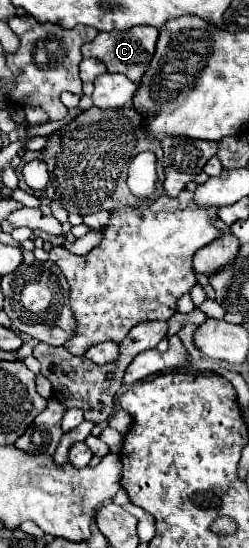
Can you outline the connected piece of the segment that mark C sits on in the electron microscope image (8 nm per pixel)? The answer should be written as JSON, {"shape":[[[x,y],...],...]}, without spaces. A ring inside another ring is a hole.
{"shape":[[[131,27],[125,31],[109,31],[109,33],[99,33],[93,41],[85,43],[81,51],[83,51],[83,57],[95,57],[103,61],[109,73],[123,73],[133,83],[139,83],[141,75],[145,73],[153,57],[157,37],[159,37],[159,31],[155,27]]]}

